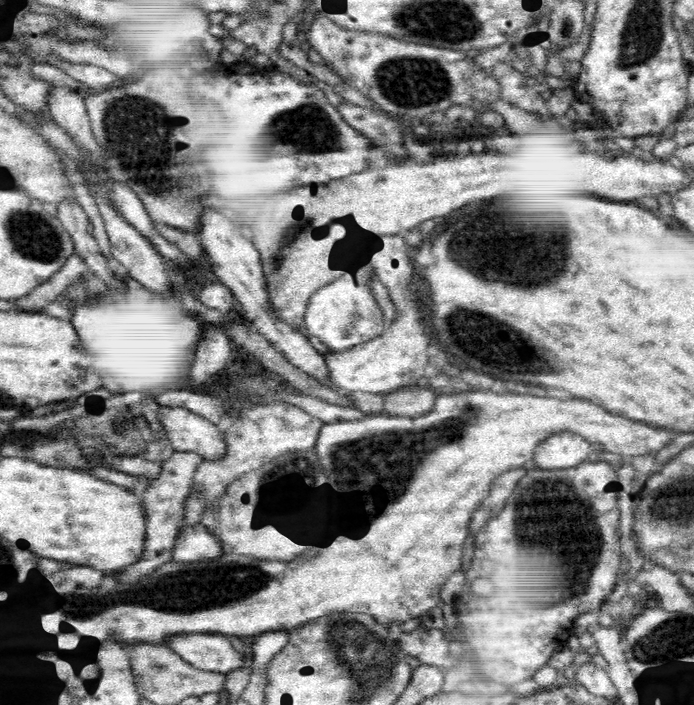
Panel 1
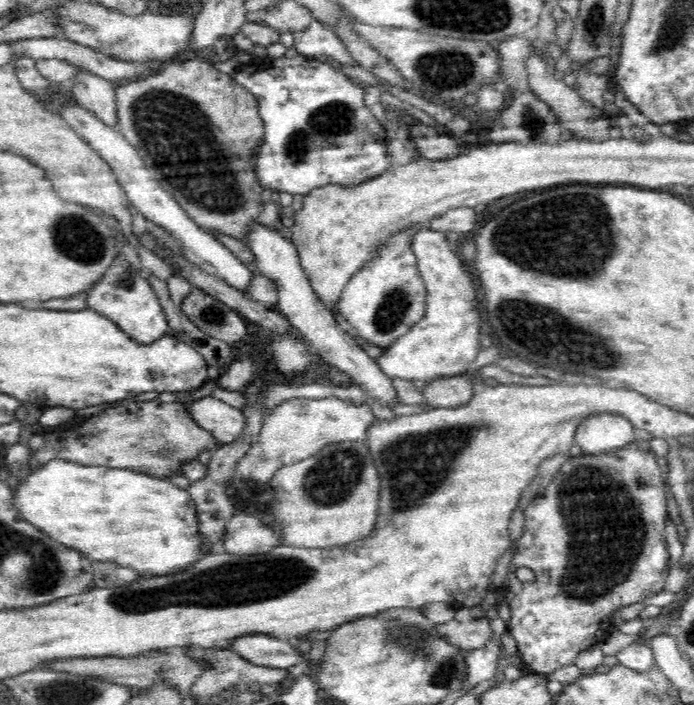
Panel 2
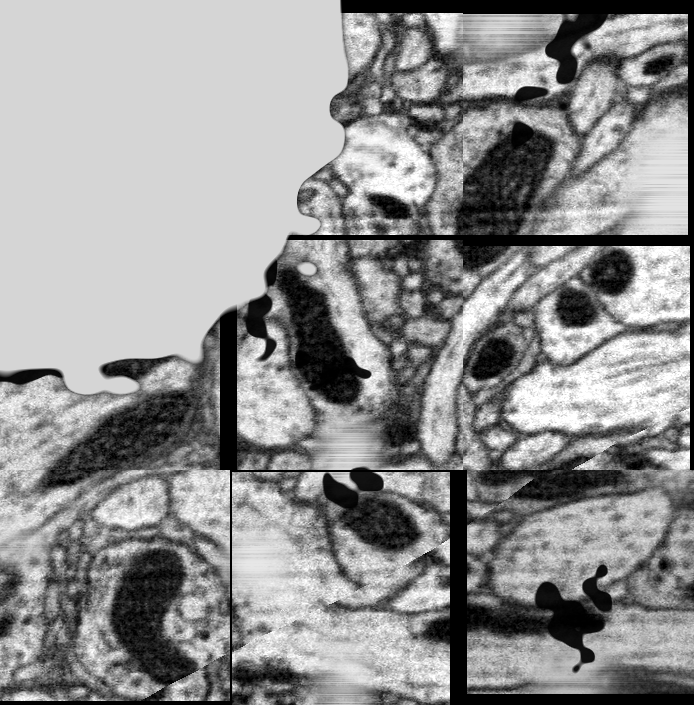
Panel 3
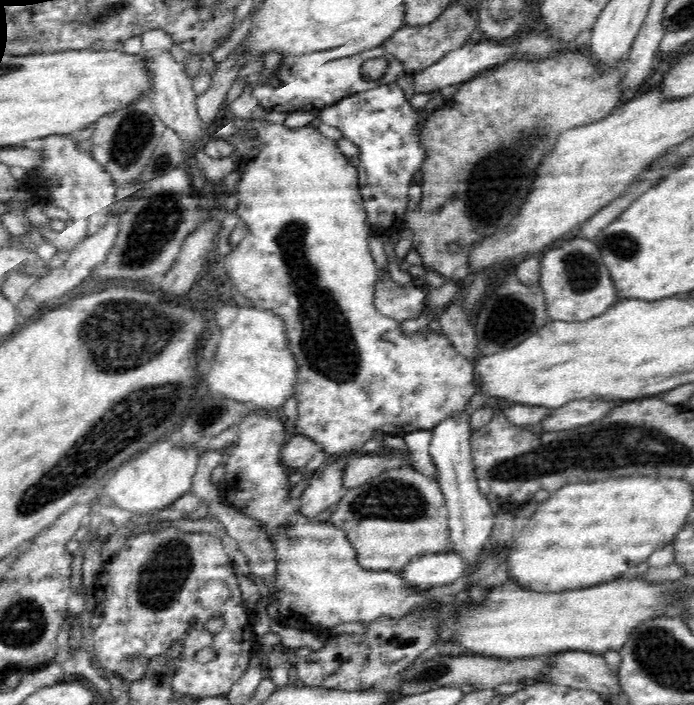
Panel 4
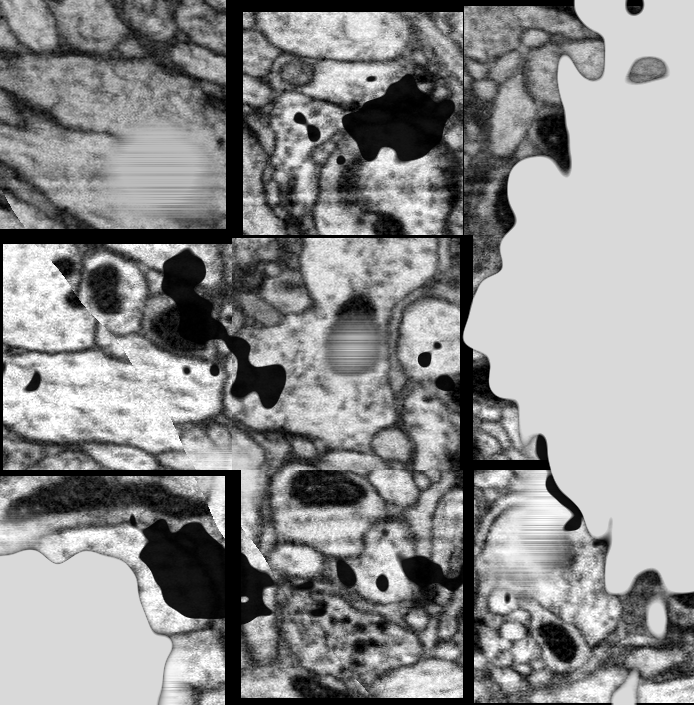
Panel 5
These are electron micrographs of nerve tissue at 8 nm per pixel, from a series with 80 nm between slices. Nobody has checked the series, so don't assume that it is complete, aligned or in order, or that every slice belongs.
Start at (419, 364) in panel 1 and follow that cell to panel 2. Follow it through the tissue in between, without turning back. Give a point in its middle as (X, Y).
(444, 343)

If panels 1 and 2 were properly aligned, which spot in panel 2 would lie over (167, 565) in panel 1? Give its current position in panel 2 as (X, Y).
(213, 562)

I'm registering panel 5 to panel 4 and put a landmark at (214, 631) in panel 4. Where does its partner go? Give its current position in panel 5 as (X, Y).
(504, 608)

